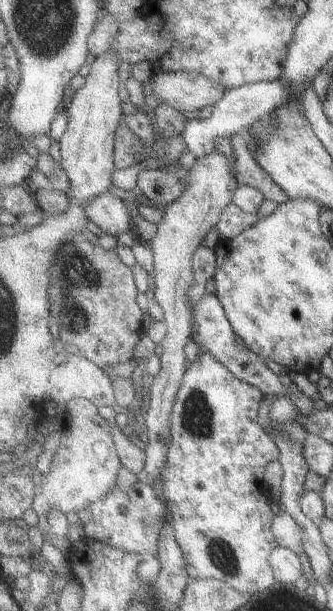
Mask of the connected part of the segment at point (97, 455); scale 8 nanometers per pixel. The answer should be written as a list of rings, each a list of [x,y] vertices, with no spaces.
[[[76,397],[67,402],[65,410],[72,419],[69,422],[69,429],[61,433],[60,444],[58,450],[54,453],[51,469],[44,475],[38,477],[39,489],[38,495],[34,499],[33,511],[37,515],[47,517],[47,513],[52,510],[59,510],[65,515],[71,512],[77,513],[81,509],[89,509],[95,500],[105,500],[110,492],[118,483],[118,473],[122,469],[122,459],[118,453],[118,449],[113,443],[113,433],[107,431],[109,421],[105,421],[99,415],[97,405],[85,398]]]

